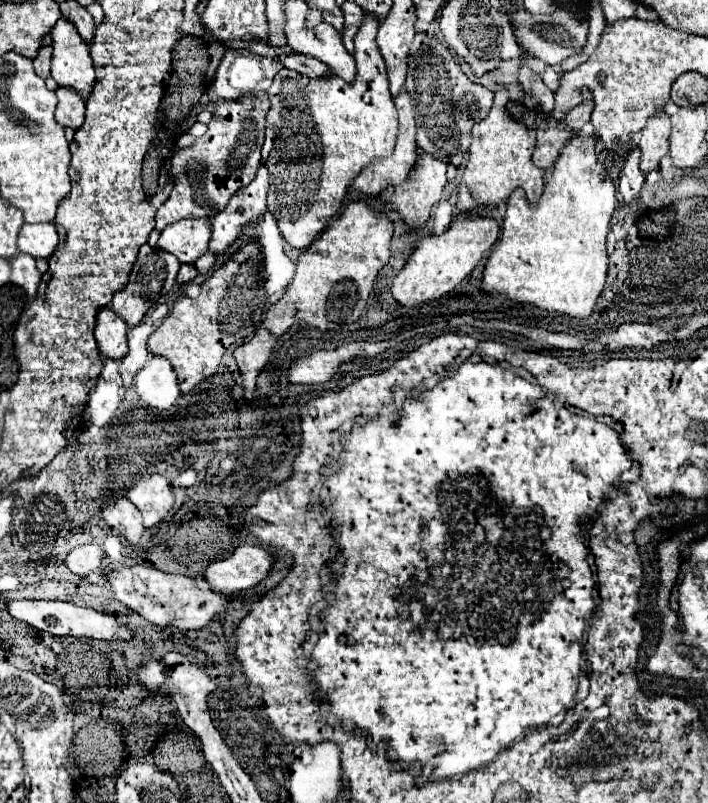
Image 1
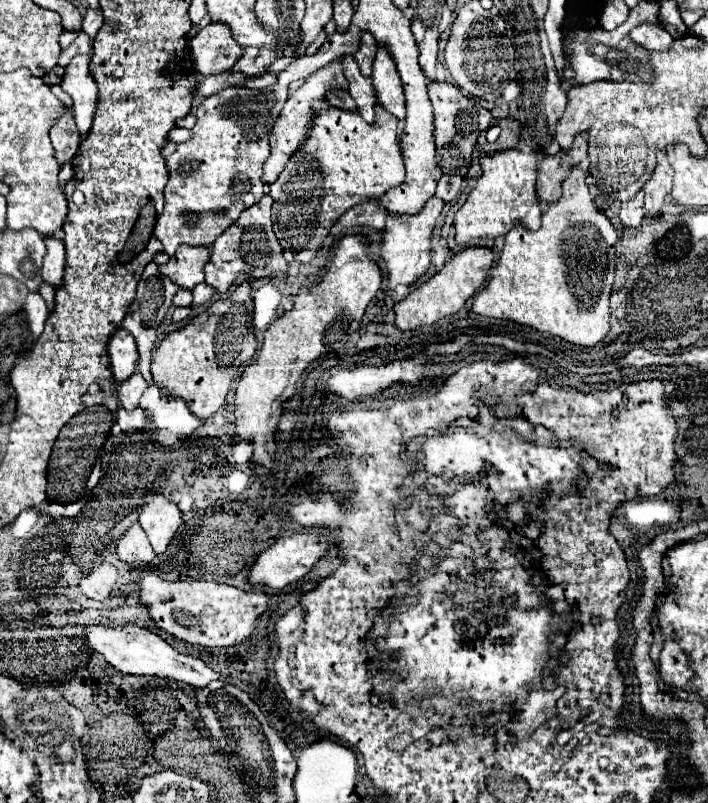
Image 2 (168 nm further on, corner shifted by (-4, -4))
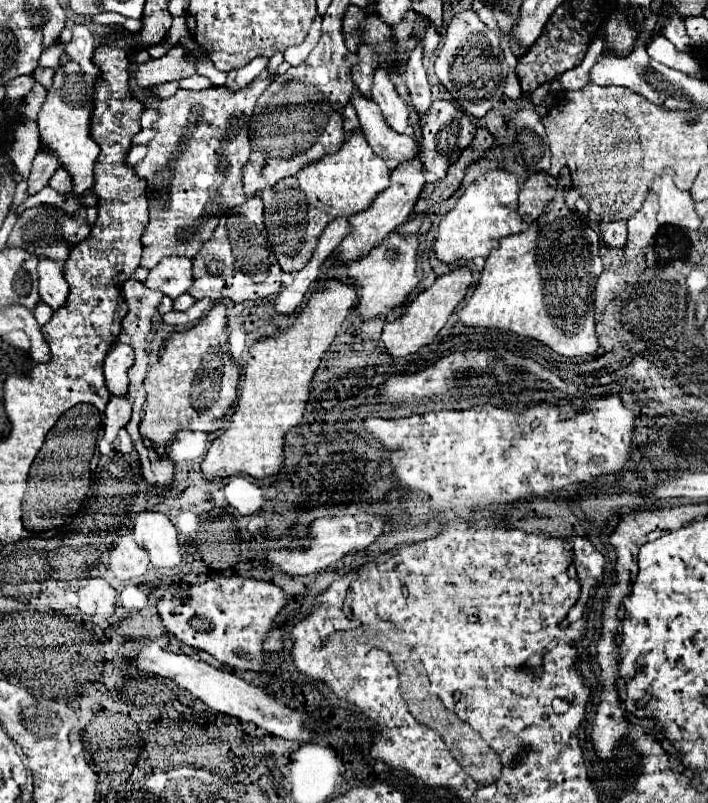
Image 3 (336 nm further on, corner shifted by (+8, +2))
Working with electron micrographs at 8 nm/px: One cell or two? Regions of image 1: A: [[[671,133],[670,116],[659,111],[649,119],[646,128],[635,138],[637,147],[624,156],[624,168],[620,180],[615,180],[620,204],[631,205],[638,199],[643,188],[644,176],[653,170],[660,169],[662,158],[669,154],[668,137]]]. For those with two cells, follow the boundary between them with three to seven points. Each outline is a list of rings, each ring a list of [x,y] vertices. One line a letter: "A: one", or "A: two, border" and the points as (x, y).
A: two, border (637, 147), (640, 153), (639, 170), (644, 175)

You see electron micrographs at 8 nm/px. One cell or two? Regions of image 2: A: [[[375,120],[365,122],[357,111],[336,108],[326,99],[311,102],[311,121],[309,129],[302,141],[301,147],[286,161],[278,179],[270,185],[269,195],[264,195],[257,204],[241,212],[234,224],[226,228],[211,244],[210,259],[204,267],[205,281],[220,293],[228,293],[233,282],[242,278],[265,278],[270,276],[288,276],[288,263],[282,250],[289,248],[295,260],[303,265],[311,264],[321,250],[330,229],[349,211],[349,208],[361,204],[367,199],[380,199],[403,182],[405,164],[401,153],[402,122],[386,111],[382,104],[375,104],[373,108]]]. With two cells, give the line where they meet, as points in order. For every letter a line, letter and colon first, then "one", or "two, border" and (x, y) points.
A: two, border (269, 195), (272, 200), (270, 209), (272, 229), (283, 248)

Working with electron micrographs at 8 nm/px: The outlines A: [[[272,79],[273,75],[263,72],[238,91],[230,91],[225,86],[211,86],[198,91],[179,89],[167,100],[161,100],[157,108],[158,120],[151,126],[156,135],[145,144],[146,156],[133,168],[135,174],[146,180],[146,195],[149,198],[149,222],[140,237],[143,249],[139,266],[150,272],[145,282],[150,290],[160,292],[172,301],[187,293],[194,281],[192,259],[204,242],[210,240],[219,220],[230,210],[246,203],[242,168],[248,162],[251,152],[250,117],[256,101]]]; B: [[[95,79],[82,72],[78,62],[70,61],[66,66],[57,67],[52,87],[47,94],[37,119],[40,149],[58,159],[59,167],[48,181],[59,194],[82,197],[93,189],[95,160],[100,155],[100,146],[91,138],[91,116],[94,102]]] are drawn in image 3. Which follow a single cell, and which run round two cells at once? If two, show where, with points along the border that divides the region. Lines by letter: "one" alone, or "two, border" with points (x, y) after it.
A: two, border (191, 259), (178, 255), (166, 256), (149, 270)
B: two, border (58, 167), (63, 167), (67, 171), (69, 180), (72, 183), (71, 192)

